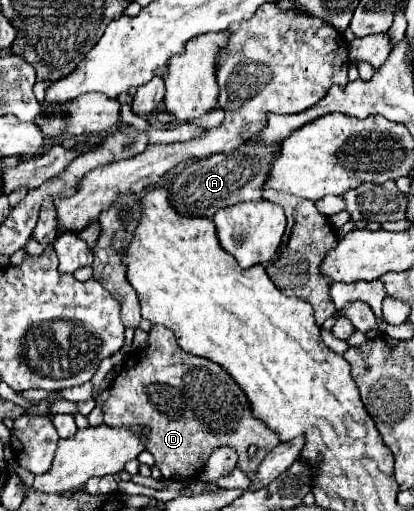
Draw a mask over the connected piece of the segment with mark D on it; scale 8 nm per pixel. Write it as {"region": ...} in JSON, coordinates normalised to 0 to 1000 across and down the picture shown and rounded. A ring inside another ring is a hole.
{"region":[[[370,636],[360,675],[297,706],[297,722],[263,765],[263,781],[249,789],[254,832],[307,836],[326,851],[341,851],[403,941],[432,937],[457,945],[476,937],[500,894],[529,871],[558,871],[577,890],[572,918],[611,926],[626,918],[635,894],[674,871],[674,851],[655,847],[635,824],[611,816],[606,789],[587,761],[568,753],[568,742],[534,714],[447,691],[423,652],[394,636]],[[524,832],[539,836],[524,843]],[[345,836],[365,843],[345,851]],[[606,871],[621,871],[621,890],[601,902],[597,879]]]}

